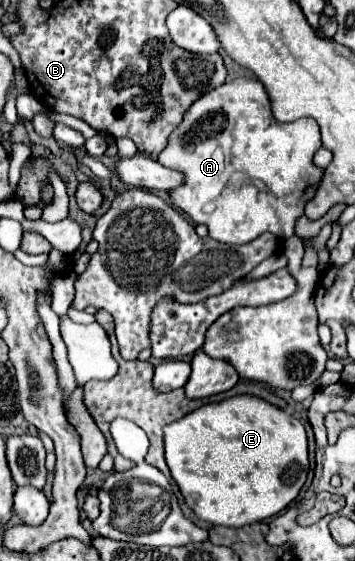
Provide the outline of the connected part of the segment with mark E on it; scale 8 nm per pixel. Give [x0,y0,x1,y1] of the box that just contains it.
[164,394,308,528]

